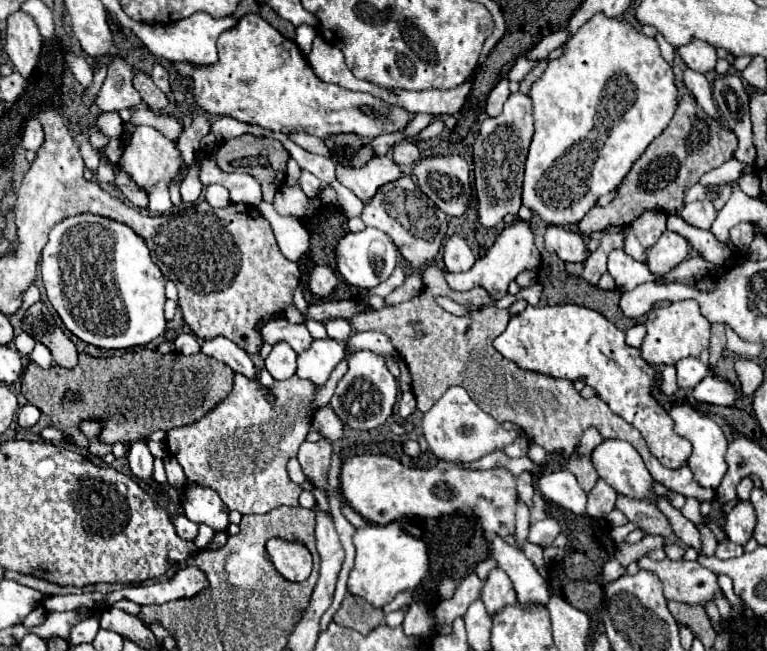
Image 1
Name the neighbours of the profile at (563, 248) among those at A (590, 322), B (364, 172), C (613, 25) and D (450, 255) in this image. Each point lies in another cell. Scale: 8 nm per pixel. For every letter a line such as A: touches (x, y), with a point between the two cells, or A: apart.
A: apart
B: apart
C: touches (558, 225)
D: apart

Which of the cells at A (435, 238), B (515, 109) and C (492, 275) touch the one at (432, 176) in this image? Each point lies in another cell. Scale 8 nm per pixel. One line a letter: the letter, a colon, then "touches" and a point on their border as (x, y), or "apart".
A: touches (429, 198)
B: touches (472, 178)
C: apart

